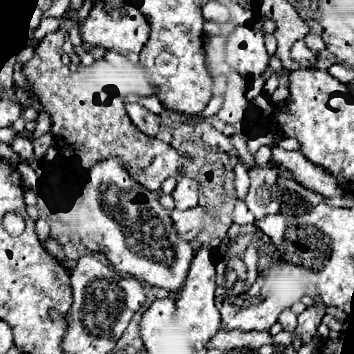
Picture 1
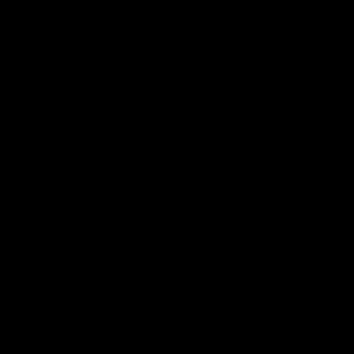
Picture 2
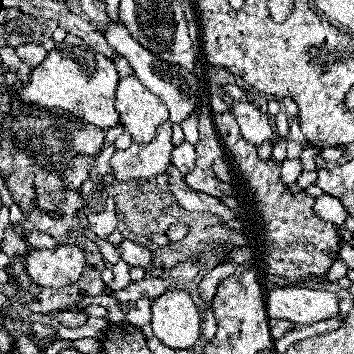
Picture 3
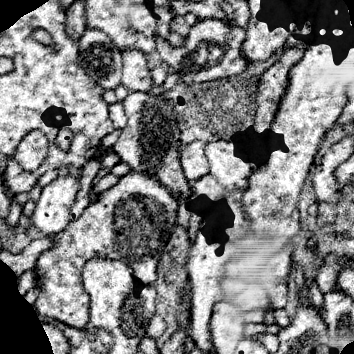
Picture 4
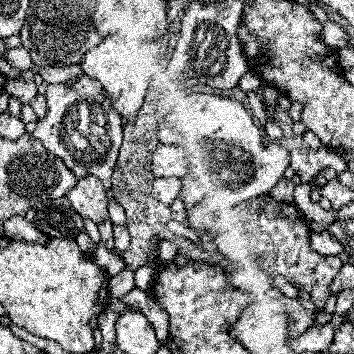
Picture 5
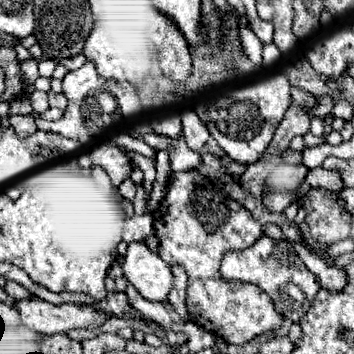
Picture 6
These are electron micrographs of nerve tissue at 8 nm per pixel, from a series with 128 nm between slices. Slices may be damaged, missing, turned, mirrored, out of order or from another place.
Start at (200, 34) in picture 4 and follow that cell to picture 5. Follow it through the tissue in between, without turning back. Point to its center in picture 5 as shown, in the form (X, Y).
(66, 132)

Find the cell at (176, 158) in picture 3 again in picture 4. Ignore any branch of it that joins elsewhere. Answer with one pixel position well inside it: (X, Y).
(192, 163)

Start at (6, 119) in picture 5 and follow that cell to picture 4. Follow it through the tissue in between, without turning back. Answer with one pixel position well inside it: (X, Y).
(140, 16)

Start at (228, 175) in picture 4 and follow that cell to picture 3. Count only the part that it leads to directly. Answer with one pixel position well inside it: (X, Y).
(149, 161)

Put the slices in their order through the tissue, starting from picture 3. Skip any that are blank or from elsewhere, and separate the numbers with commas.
3, 1, 5, 6, 4

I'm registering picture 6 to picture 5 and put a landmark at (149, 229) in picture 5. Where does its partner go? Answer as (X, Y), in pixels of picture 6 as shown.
(152, 169)

